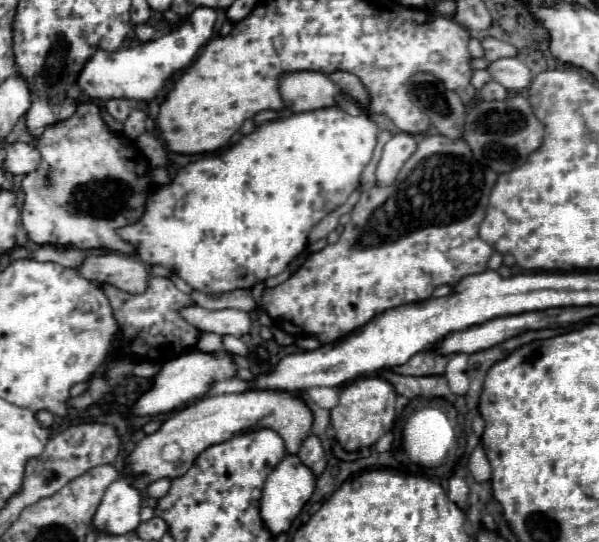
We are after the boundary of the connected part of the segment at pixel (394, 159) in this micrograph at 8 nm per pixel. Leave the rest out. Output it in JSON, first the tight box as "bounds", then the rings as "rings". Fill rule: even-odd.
{"bounds":[376,133,418,185],"rings":[[[396,133],[384,147],[382,159],[378,163],[376,169],[376,177],[378,177],[378,185],[386,185],[386,183],[394,183],[398,171],[402,169],[402,163],[406,163],[406,159],[410,159],[410,155],[416,151],[418,143],[416,137],[410,133]]]}

